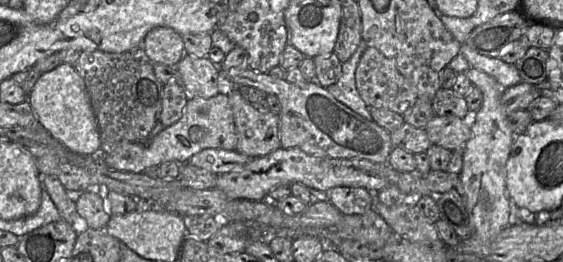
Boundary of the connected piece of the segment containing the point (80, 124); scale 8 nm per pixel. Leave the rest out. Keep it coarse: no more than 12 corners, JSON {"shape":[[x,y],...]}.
{"shape":[[73,65],[43,73],[28,101],[68,149],[99,155],[85,81]]}

